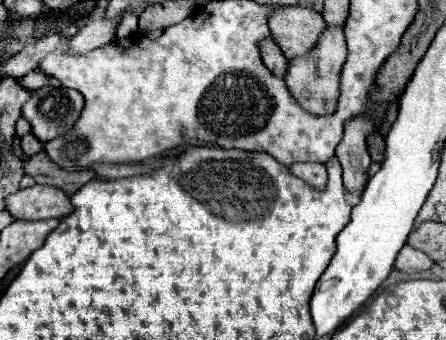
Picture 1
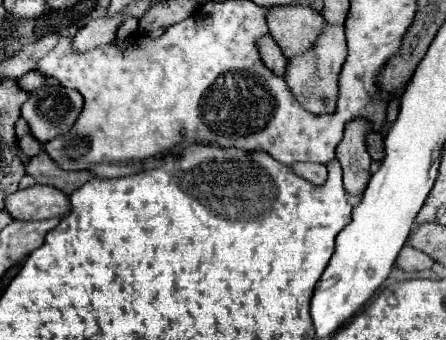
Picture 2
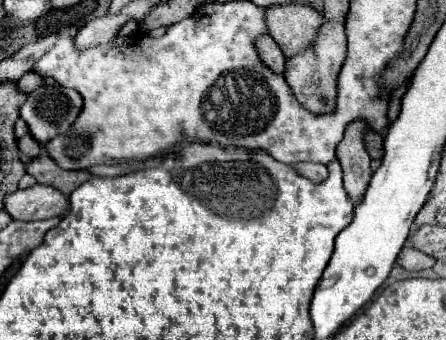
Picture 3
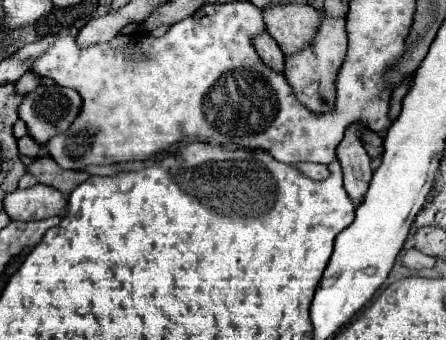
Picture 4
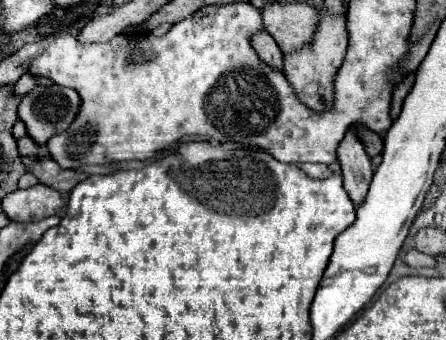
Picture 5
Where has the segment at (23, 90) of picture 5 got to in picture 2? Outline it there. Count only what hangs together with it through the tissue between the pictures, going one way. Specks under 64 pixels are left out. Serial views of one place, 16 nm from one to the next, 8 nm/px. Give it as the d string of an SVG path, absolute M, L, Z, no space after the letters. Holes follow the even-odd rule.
M32 70L26 76L22 76L18 82L20 82L20 88L24 88L26 92L32 92L32 90L46 84L46 76L42 72L38 72L38 70Z

